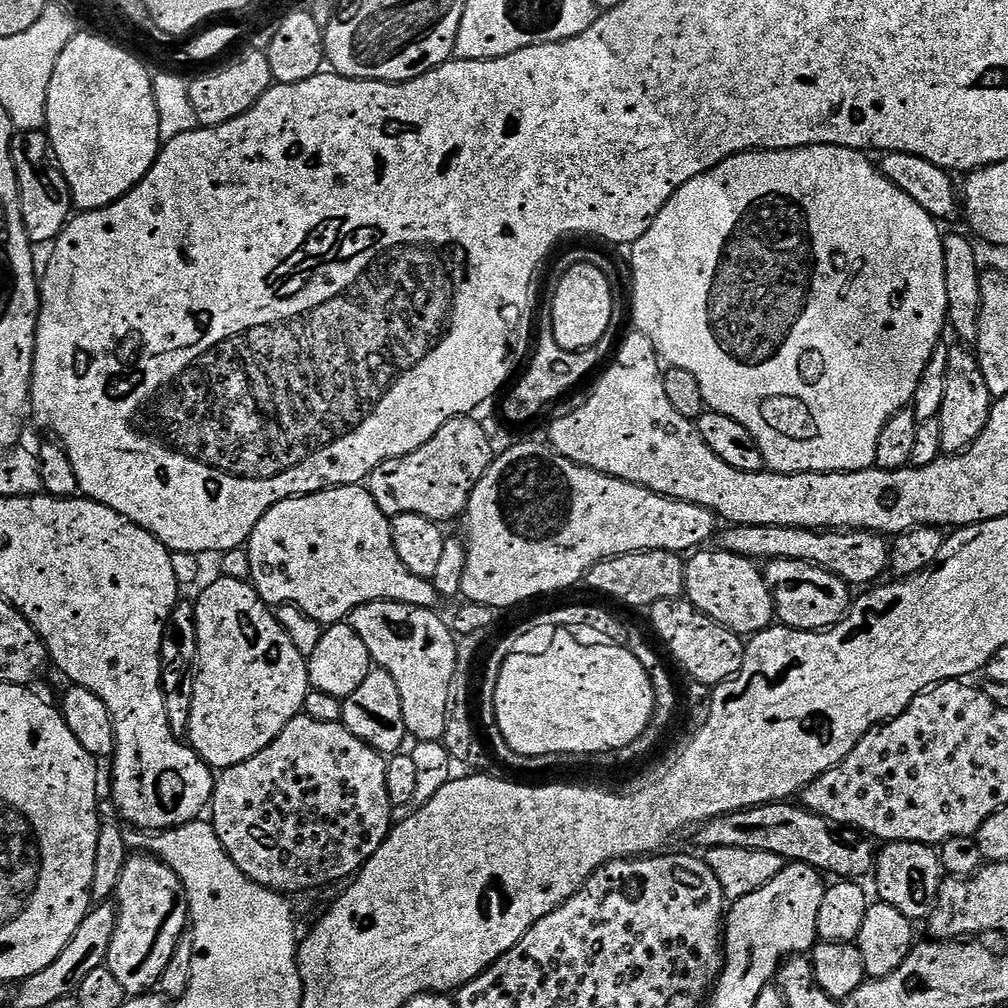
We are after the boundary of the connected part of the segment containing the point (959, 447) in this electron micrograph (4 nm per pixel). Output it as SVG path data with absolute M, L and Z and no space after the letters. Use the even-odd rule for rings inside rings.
M964 346L949 347L946 358L946 394L942 397L942 410L938 417L942 426L942 453L955 454L970 447L974 438L982 434L993 403L994 398L986 386L986 378L982 378L975 351Z

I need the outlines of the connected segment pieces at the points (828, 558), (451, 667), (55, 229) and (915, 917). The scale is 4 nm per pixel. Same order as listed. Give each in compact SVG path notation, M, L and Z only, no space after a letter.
M738 524L728 526L719 533L719 547L725 552L733 552L746 557L753 562L767 562L769 560L797 560L814 564L816 567L842 578L849 586L872 586L881 579L883 572L890 568L890 544L883 535L859 530L817 530L815 528L795 528L794 526L746 526Z
M379 600L358 606L352 612L350 623L358 638L366 642L373 665L385 668L398 682L398 694L402 694L402 718L406 722L406 733L413 741L443 741L448 721L450 682L456 673L458 663L458 640L451 627L439 616L439 611L419 608L402 602Z
M17 131L12 137L12 161L18 178L22 222L26 226L28 240L33 246L40 246L40 244L51 245L60 237L60 232L68 224L74 212L74 205L66 178L58 166L56 156L52 152L52 143L48 140L47 131Z
M905 840L885 843L876 854L875 876L876 892L880 895L877 897L883 903L894 906L894 910L902 910L902 914L906 914L910 921L923 921L932 913L942 883L939 851L927 844L915 844Z

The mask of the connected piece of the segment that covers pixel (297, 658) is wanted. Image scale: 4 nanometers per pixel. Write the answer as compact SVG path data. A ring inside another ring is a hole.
M229 576L216 578L216 581L201 594L200 600L195 601L195 605L196 629L198 630L198 667L196 669L196 685L194 686L194 702L190 706L190 722L188 723L186 740L191 748L208 763L209 768L223 770L230 766L238 766L238 762L246 762L250 758L254 758L254 754L266 750L266 746L270 746L270 742L274 742L274 738L278 738L278 734L282 734L284 727L293 718L303 713L306 694L310 691L308 661L298 652L297 647L287 636L286 630L276 620L275 611L264 603L264 599L256 593L256 589L247 580L235 580Z

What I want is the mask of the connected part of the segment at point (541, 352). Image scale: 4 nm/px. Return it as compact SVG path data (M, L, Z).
M544 330L540 336L540 345L535 345L530 359L527 361L528 369L524 372L524 377L511 385L512 393L508 396L508 401L504 404L503 419L509 420L512 424L520 424L523 420L532 420L547 404L555 402L559 396L564 396L583 376L588 376L596 368L596 363L600 360L599 347L586 348L583 352L571 352L562 350L554 338L551 330Z

